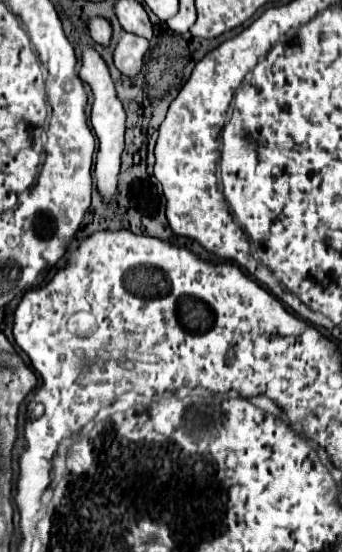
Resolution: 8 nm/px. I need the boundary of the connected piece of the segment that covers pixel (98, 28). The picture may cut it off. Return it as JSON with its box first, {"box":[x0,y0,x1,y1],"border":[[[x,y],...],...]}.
{"box":[87,17,111,45],"border":[[[91,17],[87,27],[89,27],[89,35],[95,43],[107,45],[111,41],[111,25],[103,17]]]}

